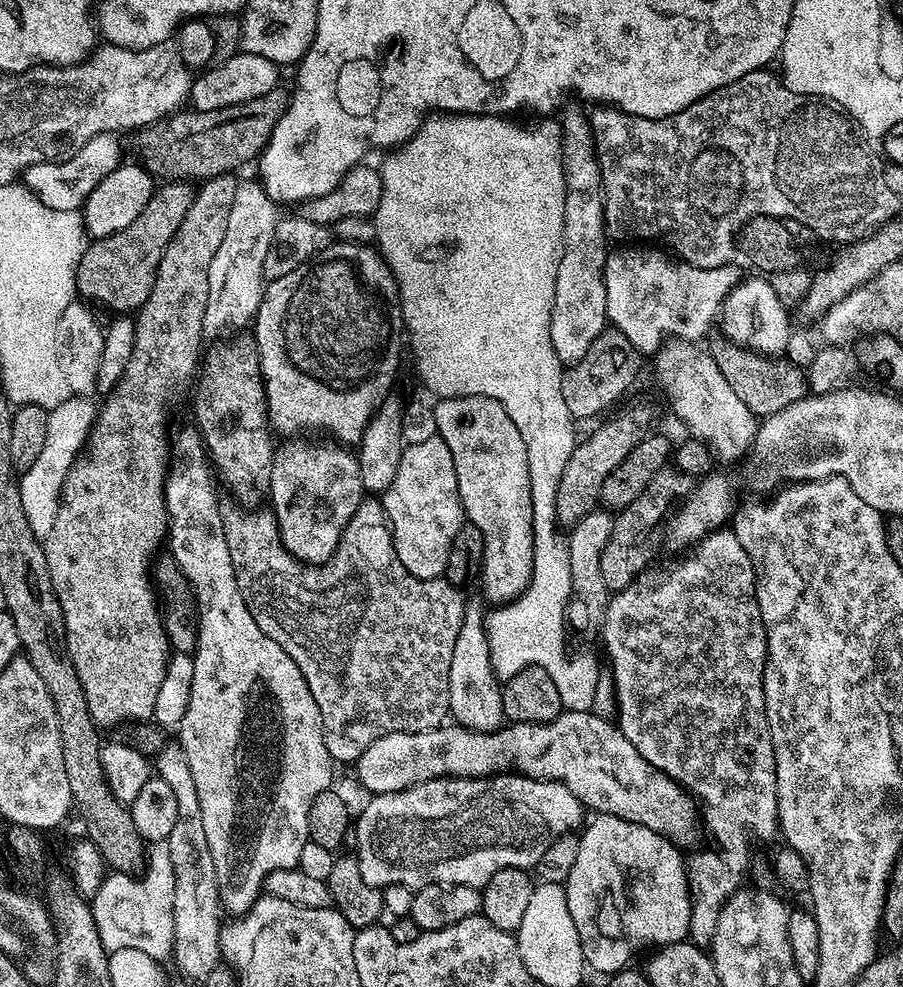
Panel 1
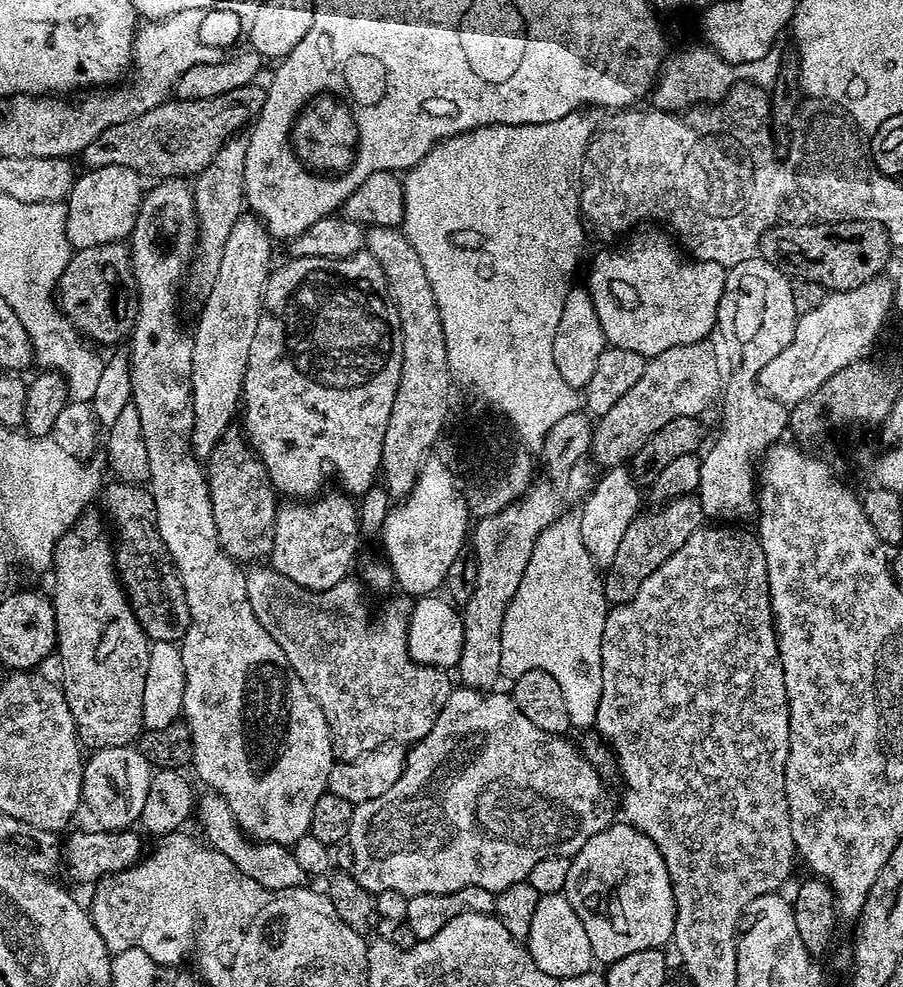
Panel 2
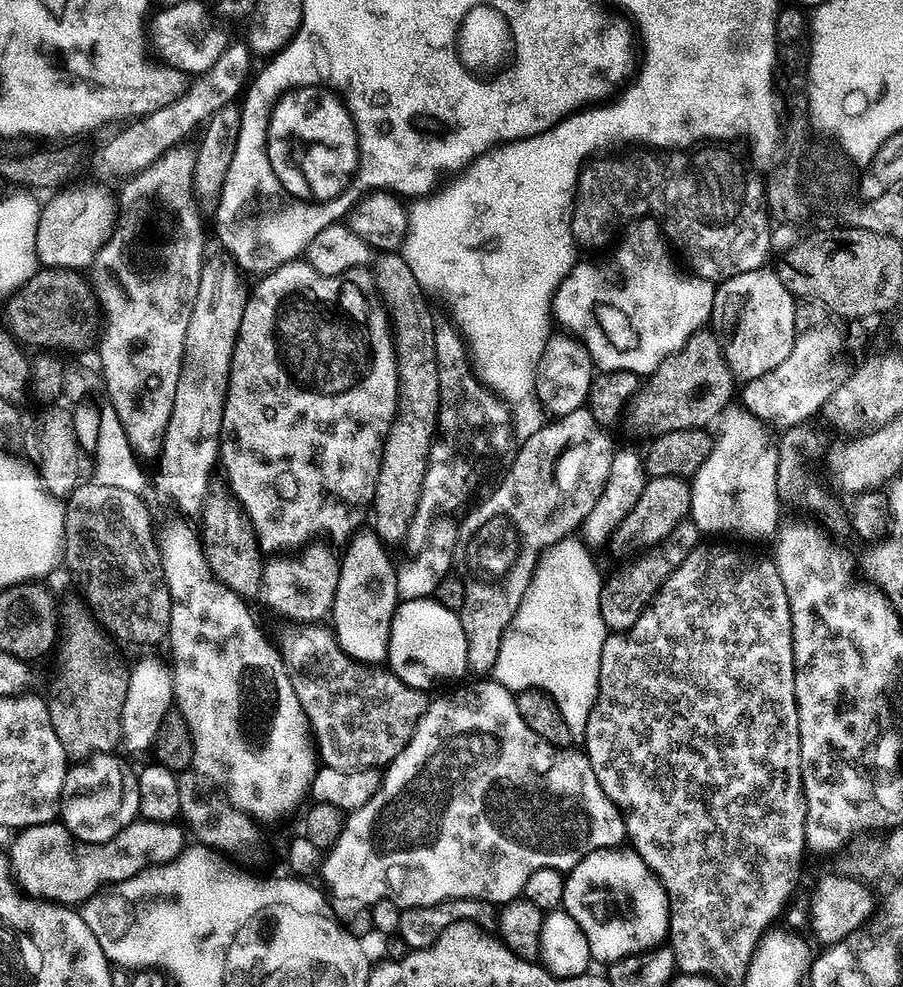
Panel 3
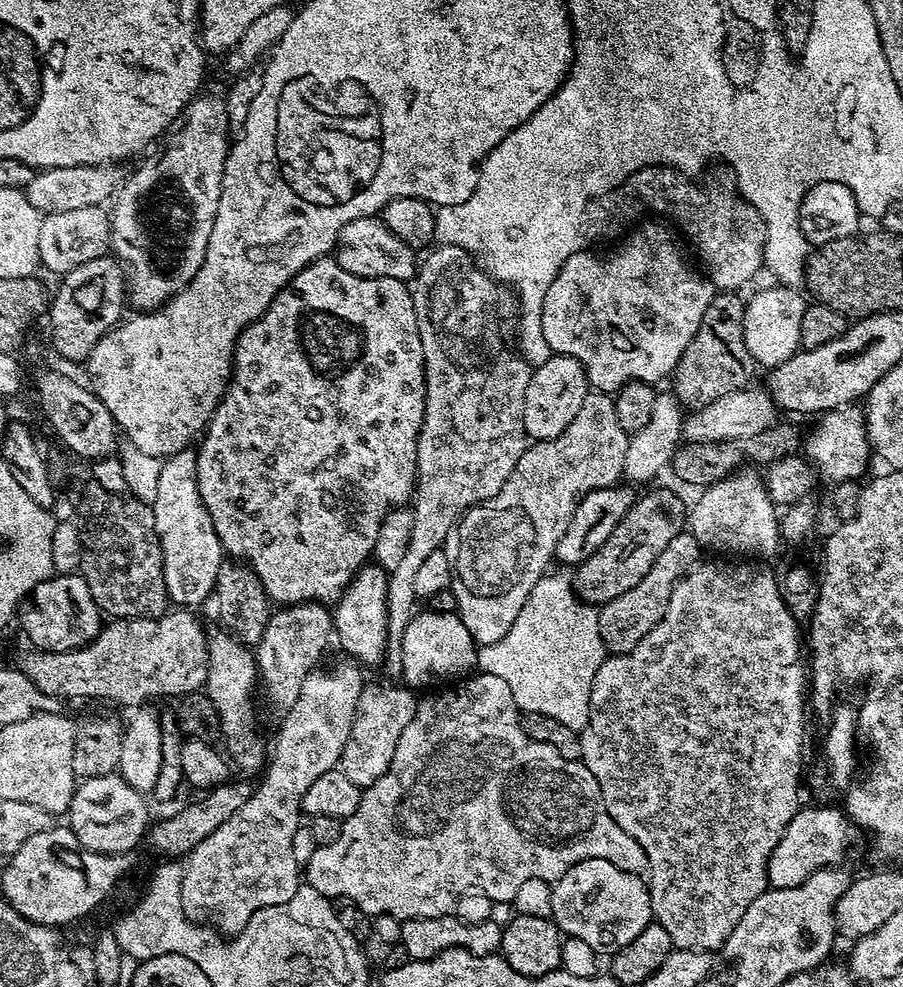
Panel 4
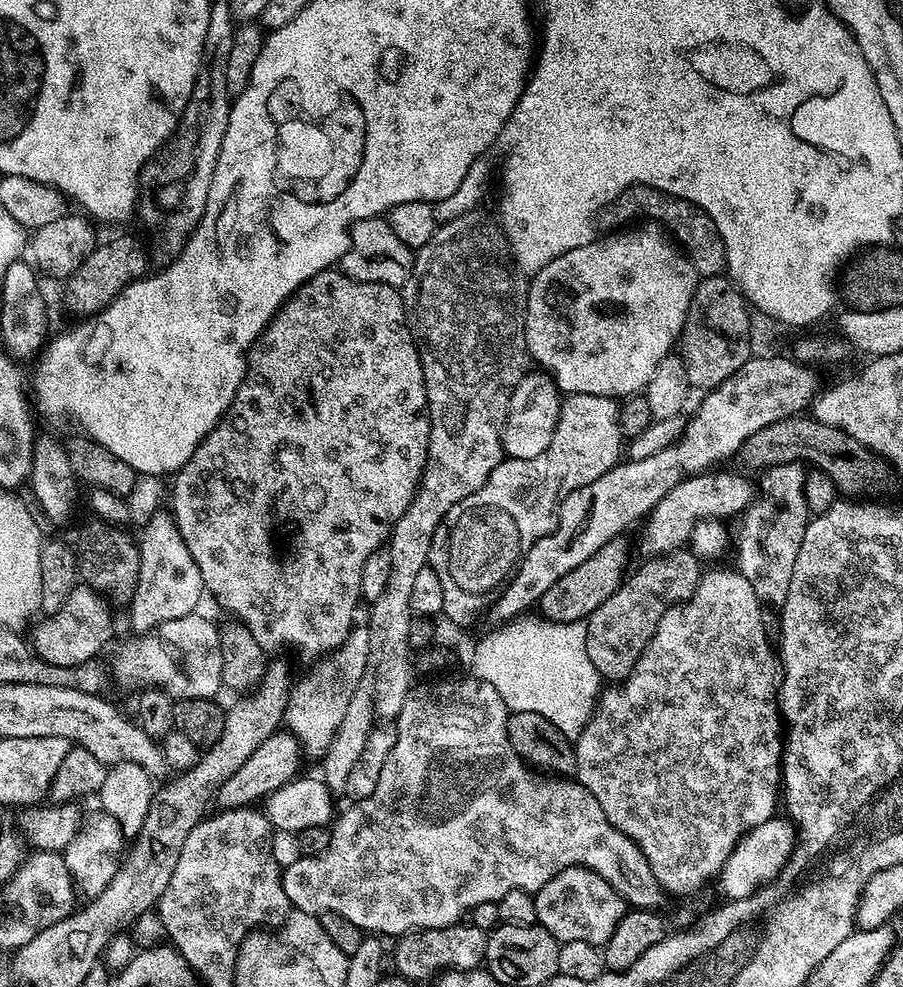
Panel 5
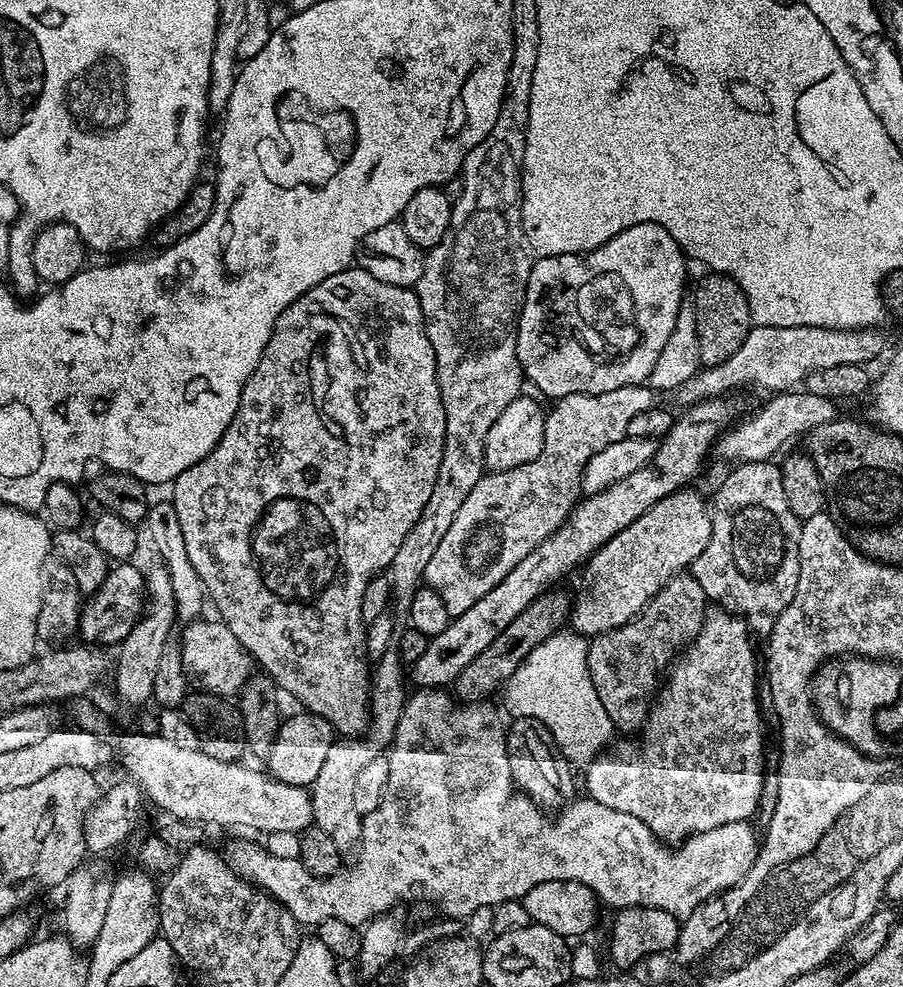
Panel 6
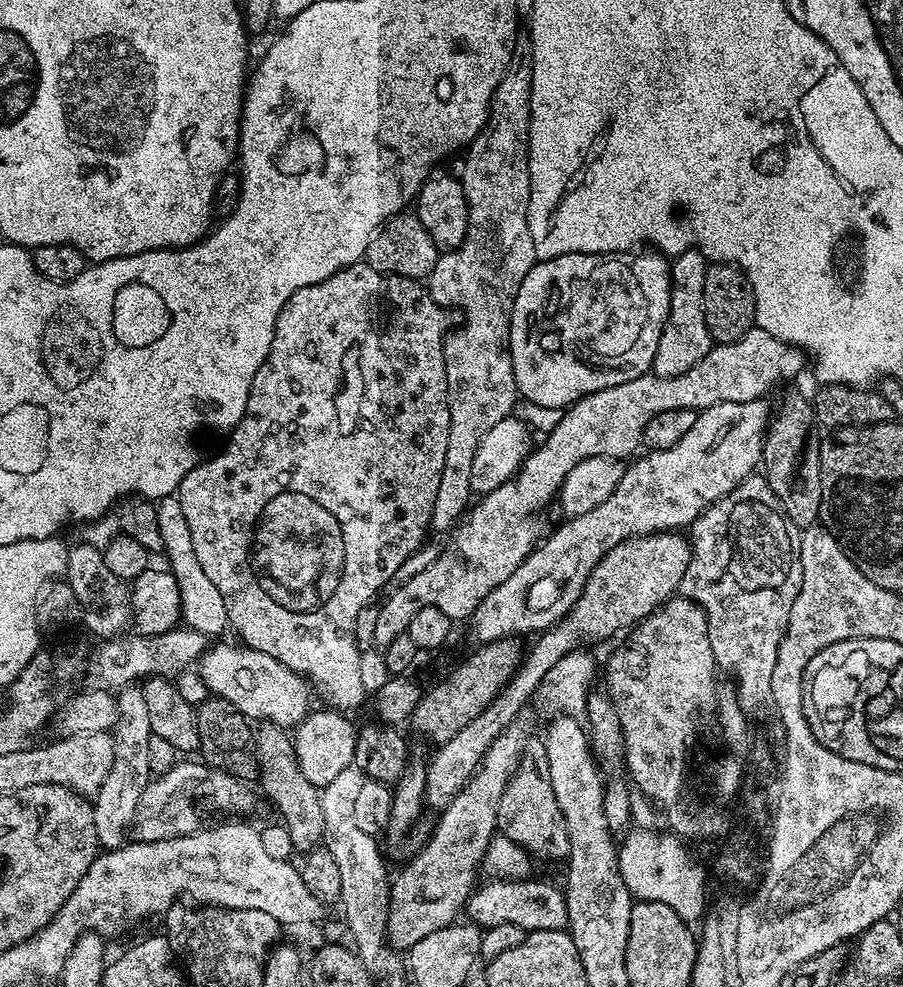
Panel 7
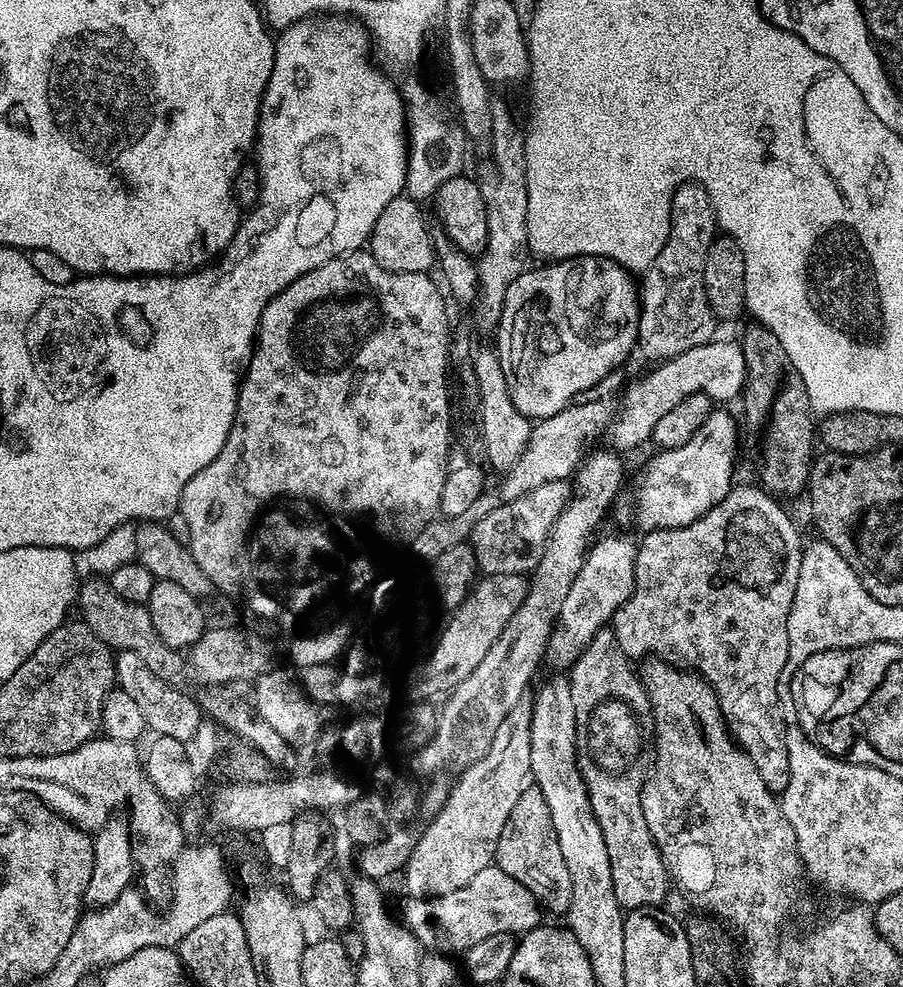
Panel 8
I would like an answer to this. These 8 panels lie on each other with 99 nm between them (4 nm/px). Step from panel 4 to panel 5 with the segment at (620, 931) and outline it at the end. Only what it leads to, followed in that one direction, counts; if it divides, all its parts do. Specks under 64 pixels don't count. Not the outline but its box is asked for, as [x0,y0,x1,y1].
[534,868,626,946]

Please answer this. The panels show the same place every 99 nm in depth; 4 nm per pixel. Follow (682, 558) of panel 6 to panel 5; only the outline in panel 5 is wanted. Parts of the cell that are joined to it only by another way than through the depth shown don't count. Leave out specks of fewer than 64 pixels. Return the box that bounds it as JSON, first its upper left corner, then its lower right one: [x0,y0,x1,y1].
[642,470,758,556]

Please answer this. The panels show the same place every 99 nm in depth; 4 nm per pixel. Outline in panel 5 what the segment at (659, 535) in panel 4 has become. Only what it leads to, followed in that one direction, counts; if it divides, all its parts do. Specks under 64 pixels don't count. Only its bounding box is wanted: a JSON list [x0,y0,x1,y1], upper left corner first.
[539,537,628,624]

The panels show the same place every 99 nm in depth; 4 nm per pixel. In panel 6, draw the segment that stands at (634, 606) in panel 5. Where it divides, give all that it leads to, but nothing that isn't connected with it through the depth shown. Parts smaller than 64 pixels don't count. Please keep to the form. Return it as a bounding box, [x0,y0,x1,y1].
[588,574,710,733]

